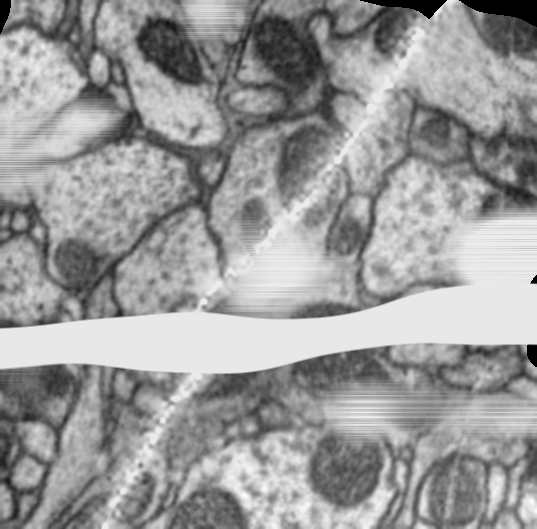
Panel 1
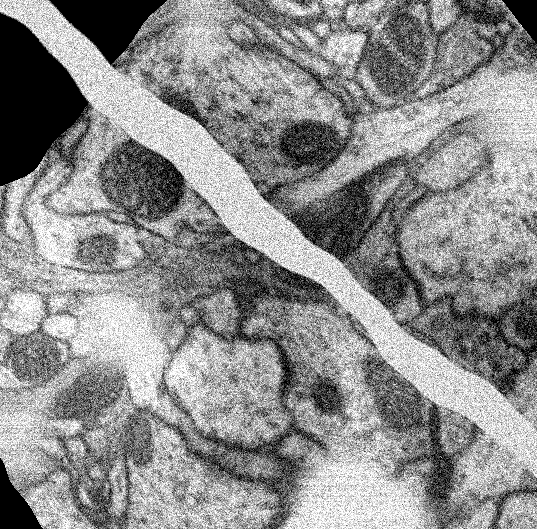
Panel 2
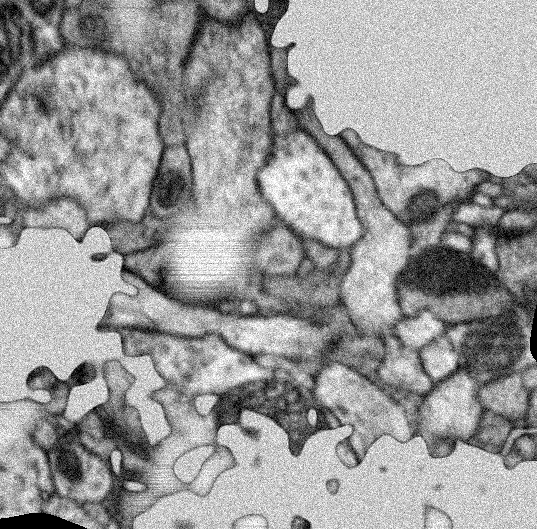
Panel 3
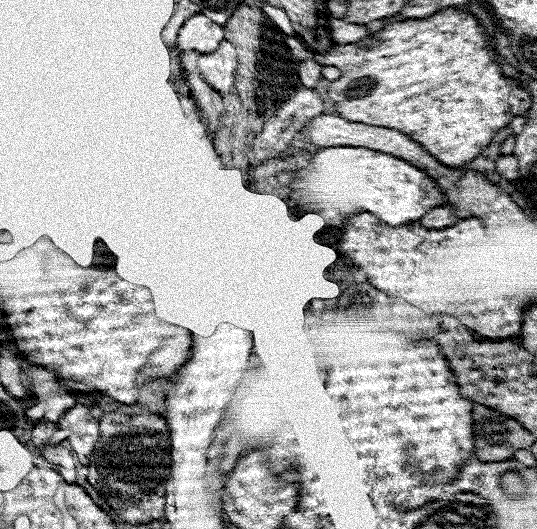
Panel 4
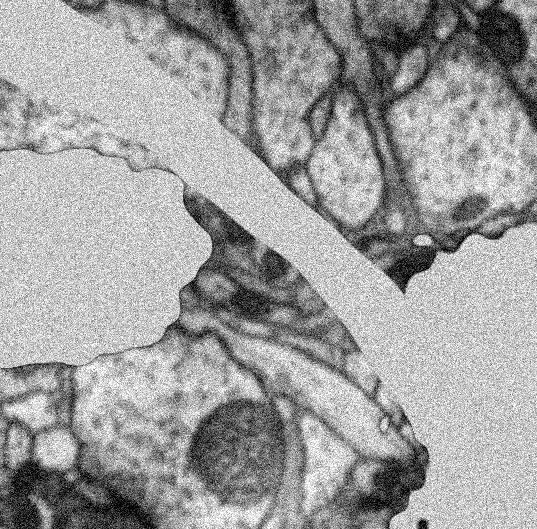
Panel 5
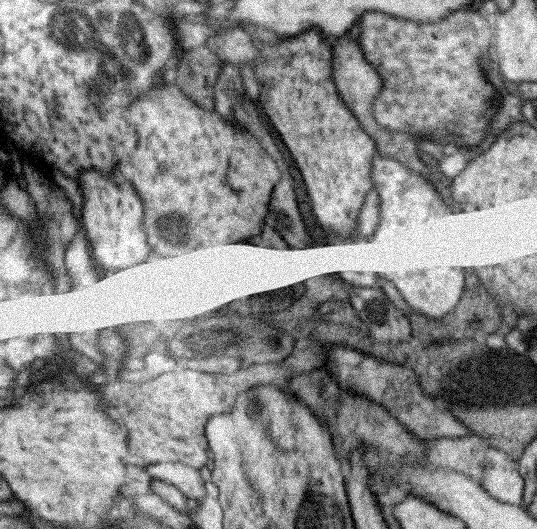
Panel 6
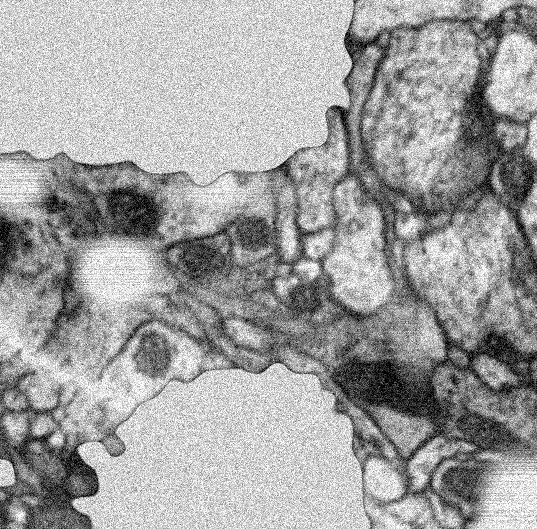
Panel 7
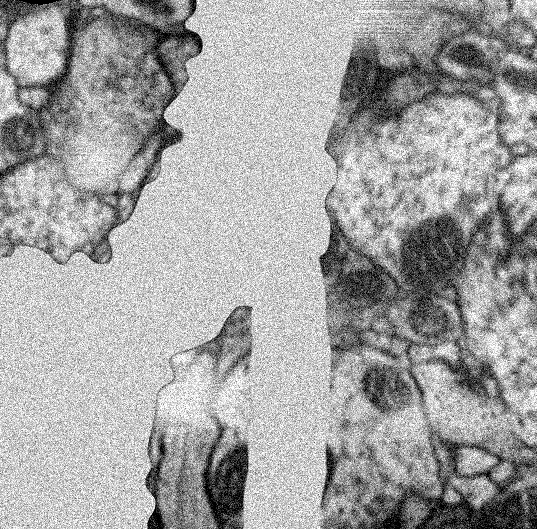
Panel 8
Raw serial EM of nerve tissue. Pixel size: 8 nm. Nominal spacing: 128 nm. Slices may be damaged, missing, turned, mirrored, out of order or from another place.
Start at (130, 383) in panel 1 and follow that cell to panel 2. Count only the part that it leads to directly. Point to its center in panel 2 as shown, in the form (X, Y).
(176, 332)

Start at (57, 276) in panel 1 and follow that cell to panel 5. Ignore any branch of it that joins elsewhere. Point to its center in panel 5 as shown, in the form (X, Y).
(469, 157)

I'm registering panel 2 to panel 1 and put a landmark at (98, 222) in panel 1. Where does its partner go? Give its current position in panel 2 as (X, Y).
(168, 468)

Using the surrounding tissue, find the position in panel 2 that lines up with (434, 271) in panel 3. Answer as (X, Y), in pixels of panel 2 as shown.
(106, 389)

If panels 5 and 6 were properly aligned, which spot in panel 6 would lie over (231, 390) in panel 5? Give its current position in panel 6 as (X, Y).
(316, 479)

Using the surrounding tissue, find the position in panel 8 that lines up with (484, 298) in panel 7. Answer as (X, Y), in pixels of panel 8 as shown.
(48, 236)

